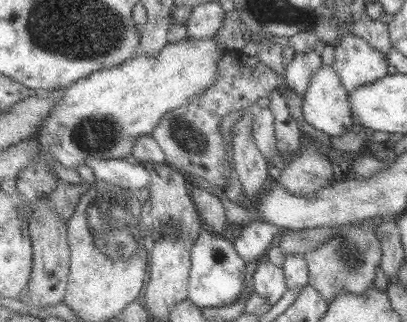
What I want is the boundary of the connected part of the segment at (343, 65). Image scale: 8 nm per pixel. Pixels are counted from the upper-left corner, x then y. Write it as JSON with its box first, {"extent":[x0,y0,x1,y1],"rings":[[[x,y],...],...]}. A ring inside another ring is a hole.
{"extent":[332,34,389,93],"rings":[[[346,34],[335,48],[332,67],[339,73],[349,93],[376,83],[389,73],[385,54],[371,47],[363,37]]]}

